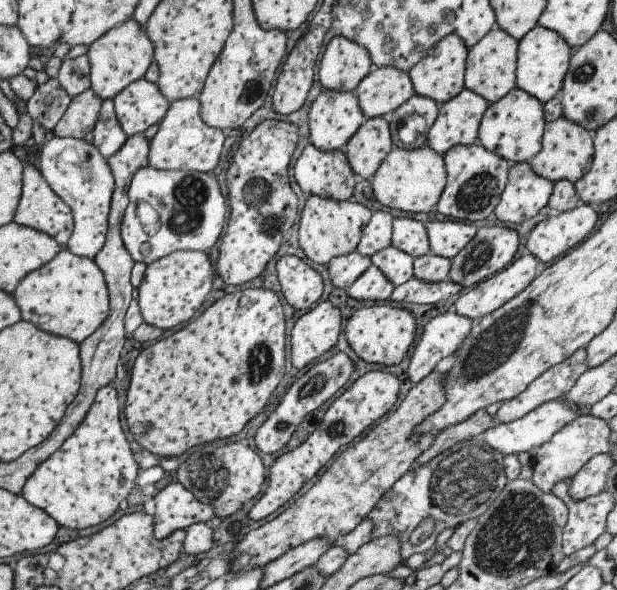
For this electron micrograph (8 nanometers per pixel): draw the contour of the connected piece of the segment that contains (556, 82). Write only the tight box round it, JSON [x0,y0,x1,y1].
[516,25,571,104]

